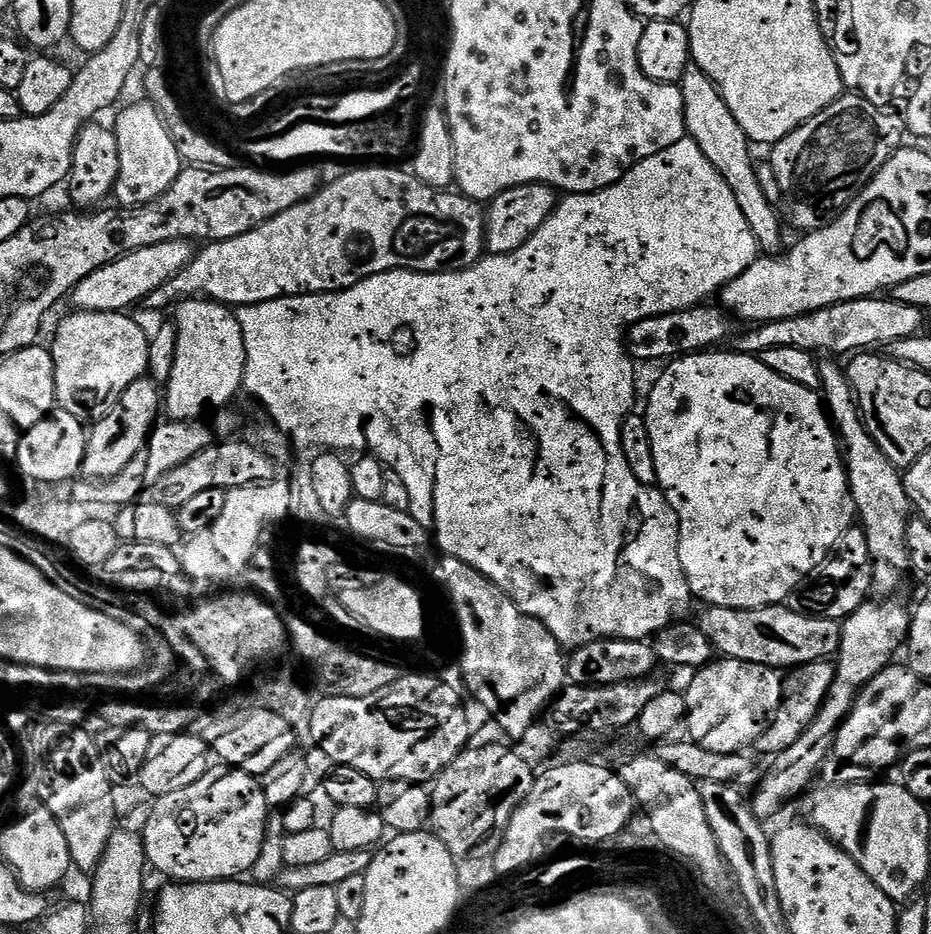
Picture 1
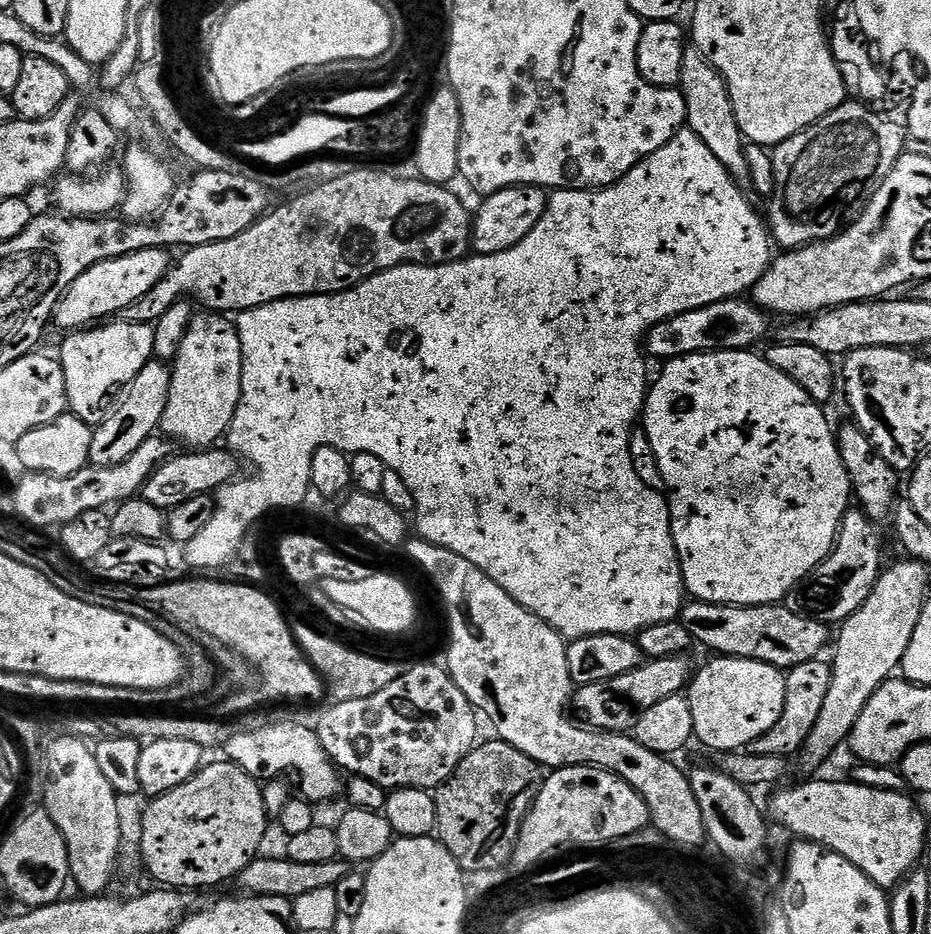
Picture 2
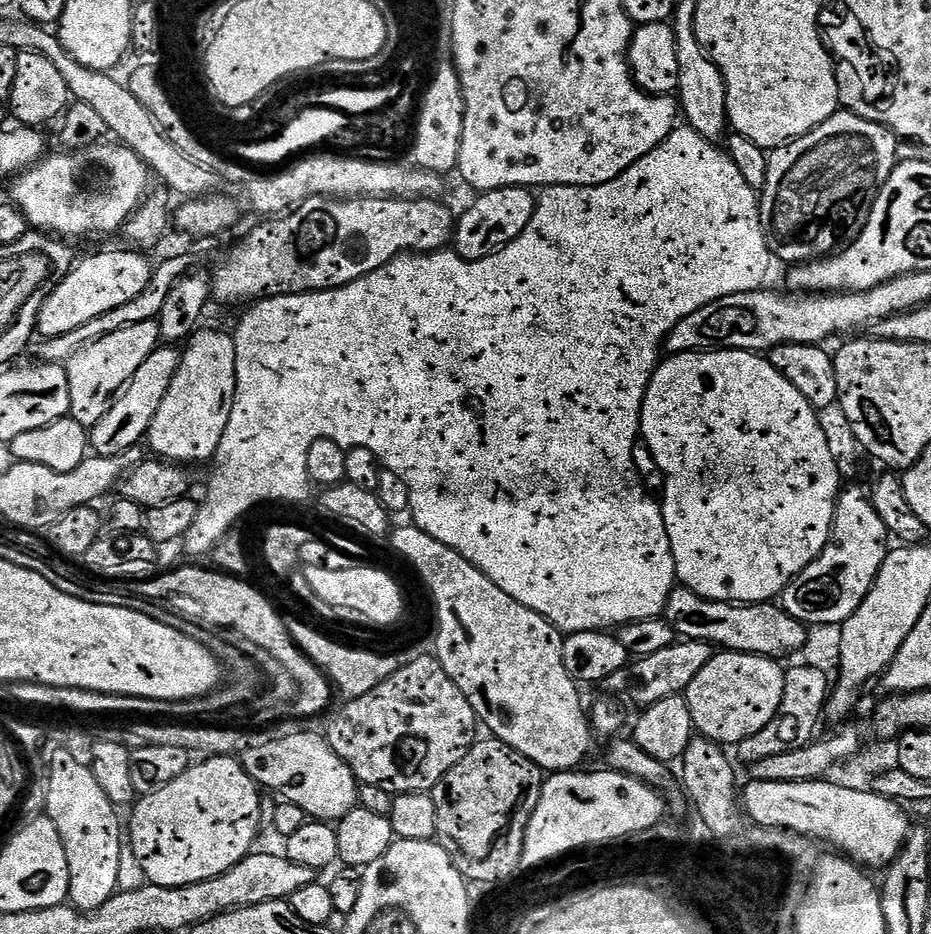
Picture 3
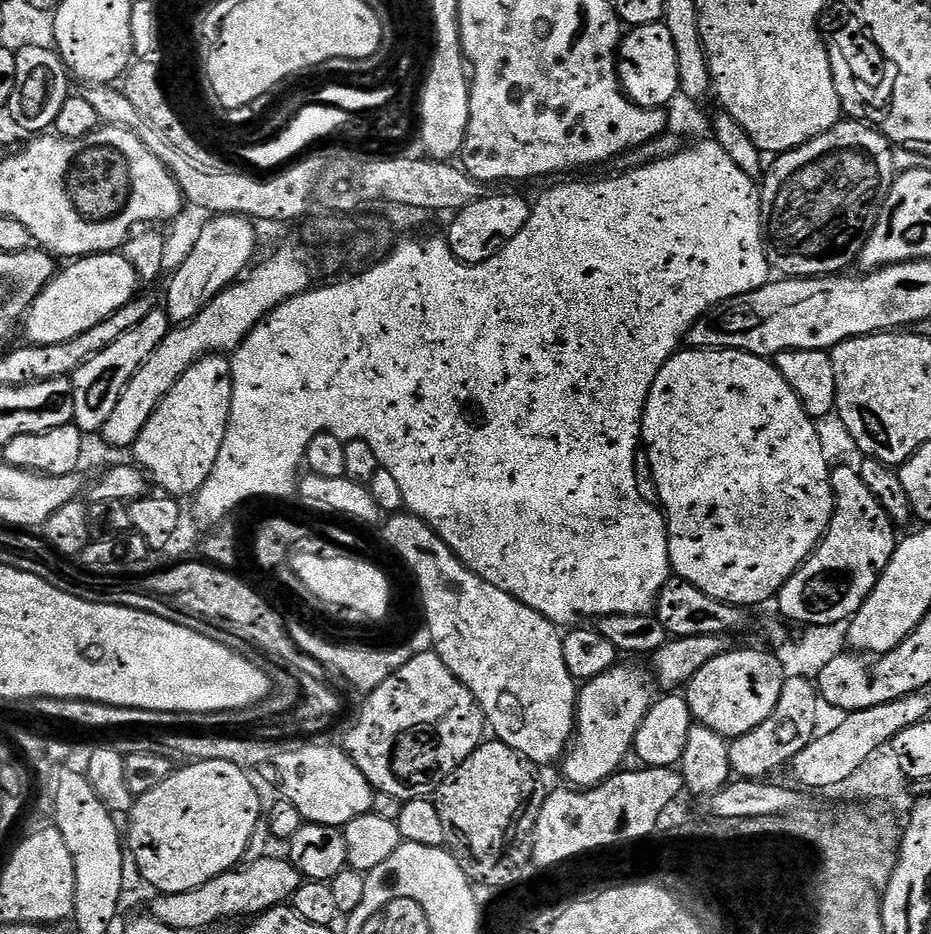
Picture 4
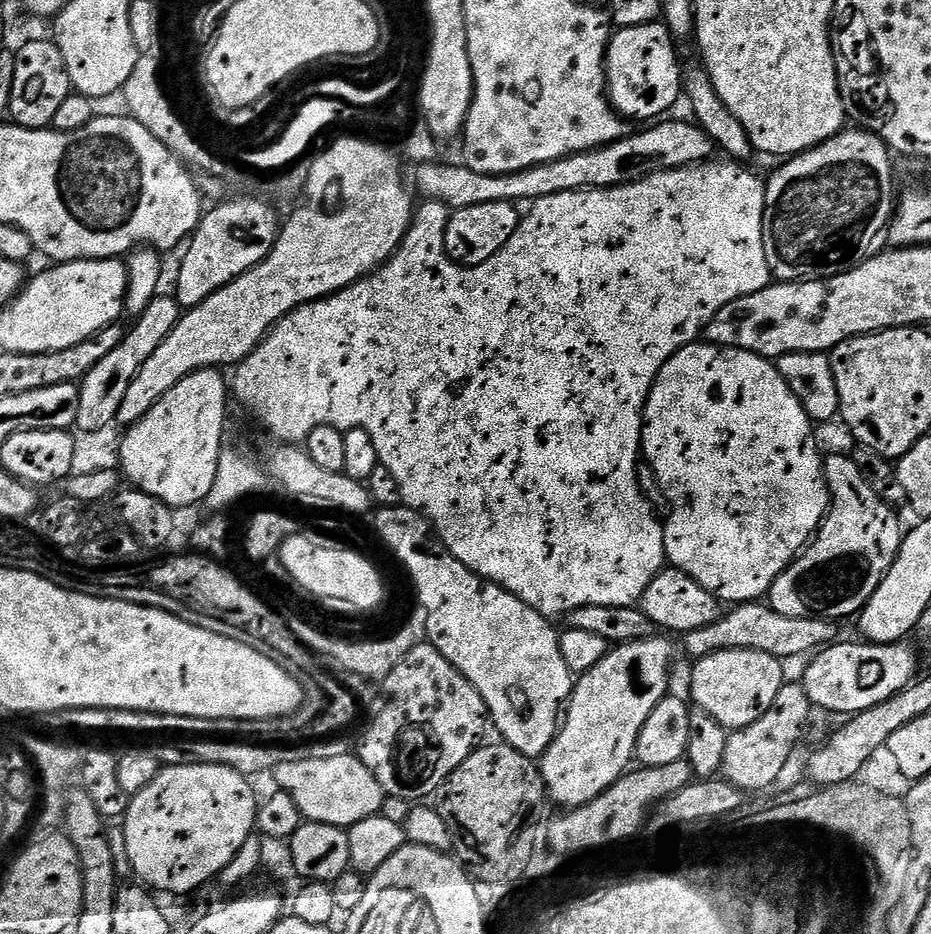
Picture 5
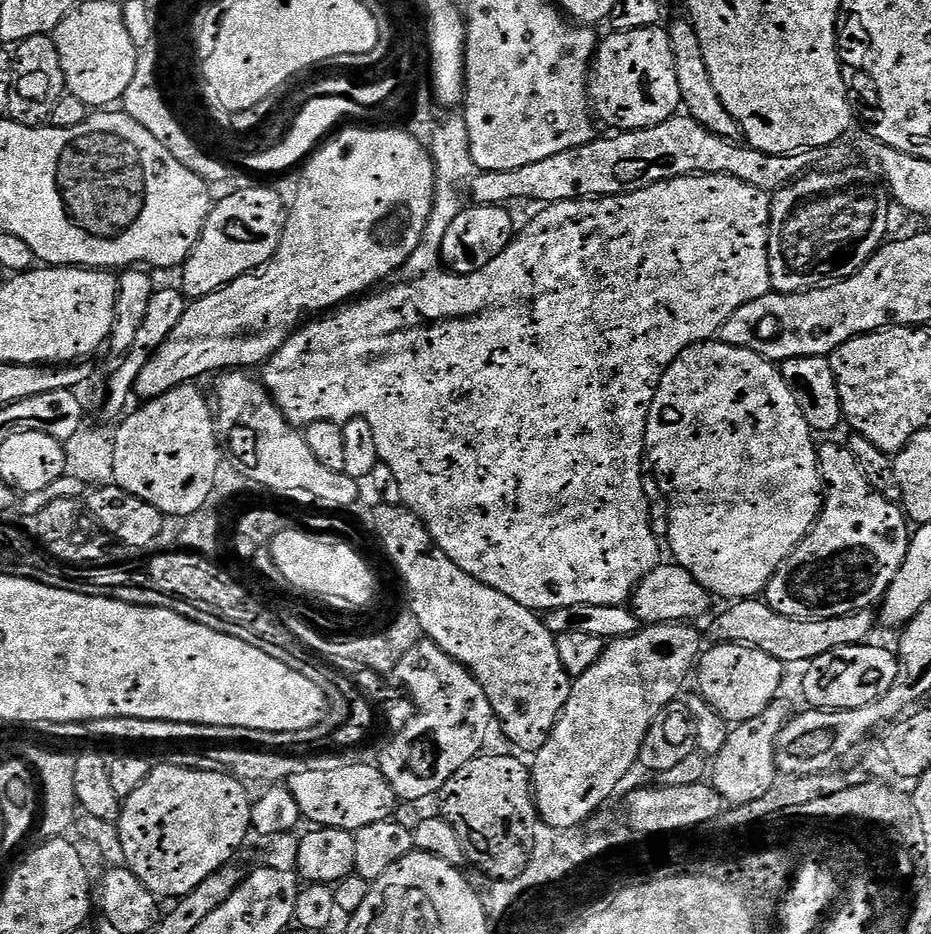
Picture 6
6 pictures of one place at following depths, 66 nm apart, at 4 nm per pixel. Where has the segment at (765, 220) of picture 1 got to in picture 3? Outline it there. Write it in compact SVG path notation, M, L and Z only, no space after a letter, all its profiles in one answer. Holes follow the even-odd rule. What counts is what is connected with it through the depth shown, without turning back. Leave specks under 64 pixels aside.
M681 3L674 17L674 27L678 46L678 66L680 67L678 103L682 109L683 119L695 132L702 134L702 138L713 142L720 142L720 139L723 141L724 131L729 131L730 128L726 82L720 73L719 66L712 61L712 57L708 55L704 45L696 37L695 3Z

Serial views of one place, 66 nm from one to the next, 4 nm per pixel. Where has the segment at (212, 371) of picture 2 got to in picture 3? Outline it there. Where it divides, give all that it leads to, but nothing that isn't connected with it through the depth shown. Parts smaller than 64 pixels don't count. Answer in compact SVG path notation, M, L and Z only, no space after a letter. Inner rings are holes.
M205 327L192 333L183 349L180 365L174 374L174 382L170 382L170 390L166 390L166 398L162 398L162 406L158 406L158 414L154 414L154 422L150 422L146 444L153 448L157 457L169 462L179 462L184 466L193 466L199 460L208 460L217 455L222 442L222 434L226 434L226 422L230 422L230 410L234 406L236 393L236 342L231 335L215 332Z

